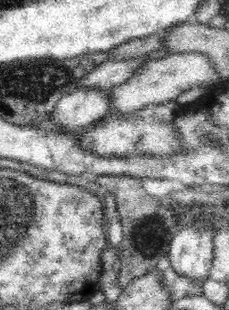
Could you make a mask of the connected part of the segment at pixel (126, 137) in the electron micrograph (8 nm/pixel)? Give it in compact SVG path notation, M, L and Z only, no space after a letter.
M175 101L166 102L135 111L128 116L124 114L124 116L106 122L103 126L92 122L88 127L80 129L85 131L84 146L88 146L90 150L100 156L127 157L135 154L164 156L179 153L183 147L176 140L176 128L172 128L172 124L170 124L170 121L174 119L174 111L178 107L179 104Z

